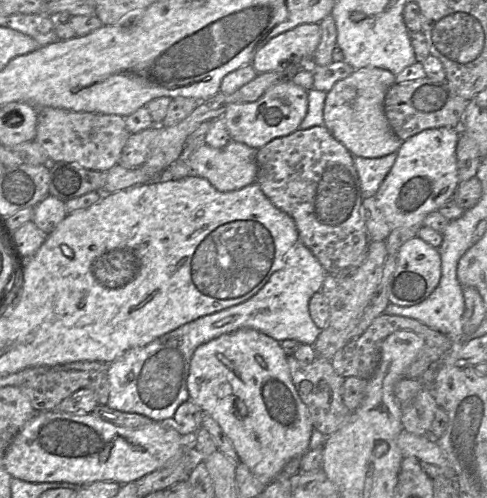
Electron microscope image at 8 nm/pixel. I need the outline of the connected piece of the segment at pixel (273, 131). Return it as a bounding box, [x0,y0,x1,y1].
[222,80,308,150]

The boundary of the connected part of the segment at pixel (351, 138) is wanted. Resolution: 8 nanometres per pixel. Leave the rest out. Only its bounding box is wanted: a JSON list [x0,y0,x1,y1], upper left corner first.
[324,67,402,157]

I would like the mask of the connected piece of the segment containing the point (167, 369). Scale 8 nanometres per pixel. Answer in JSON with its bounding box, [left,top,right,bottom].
[106,240,327,423]

